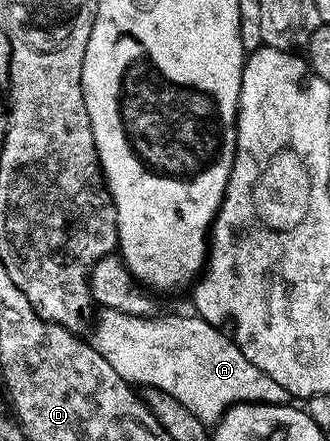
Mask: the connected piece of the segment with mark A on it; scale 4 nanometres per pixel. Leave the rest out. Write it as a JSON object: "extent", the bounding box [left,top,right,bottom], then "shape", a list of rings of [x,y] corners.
{"extent":[92,309,291,424],"shape":[[[99,309],[98,323],[94,326],[92,345],[104,360],[108,360],[114,369],[126,382],[138,388],[159,390],[184,404],[188,412],[192,412],[198,419],[207,424],[218,423],[223,414],[232,406],[242,402],[257,402],[263,406],[284,406],[291,401],[291,396],[268,372],[260,372],[244,352],[234,342],[229,333],[223,332],[219,327],[208,324],[202,318],[191,316],[185,318],[182,314],[170,314],[167,318],[151,316],[128,316],[128,312]]]}

